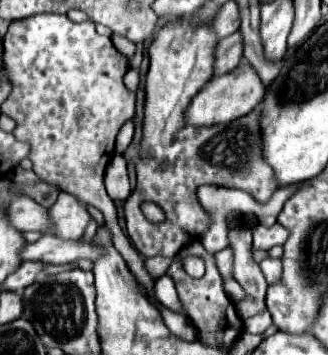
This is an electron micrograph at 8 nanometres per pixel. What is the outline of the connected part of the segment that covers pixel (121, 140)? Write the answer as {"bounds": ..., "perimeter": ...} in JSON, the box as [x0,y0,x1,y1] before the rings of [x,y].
{"bounds":[116,119,135,153],"perimeter":[[[129,119],[129,121],[121,127],[121,131],[119,131],[119,135],[116,137],[116,153],[121,153],[121,151],[125,151],[127,149],[127,145],[129,145],[129,143],[131,143],[131,139],[133,139],[133,133],[135,133],[135,119]]]}

